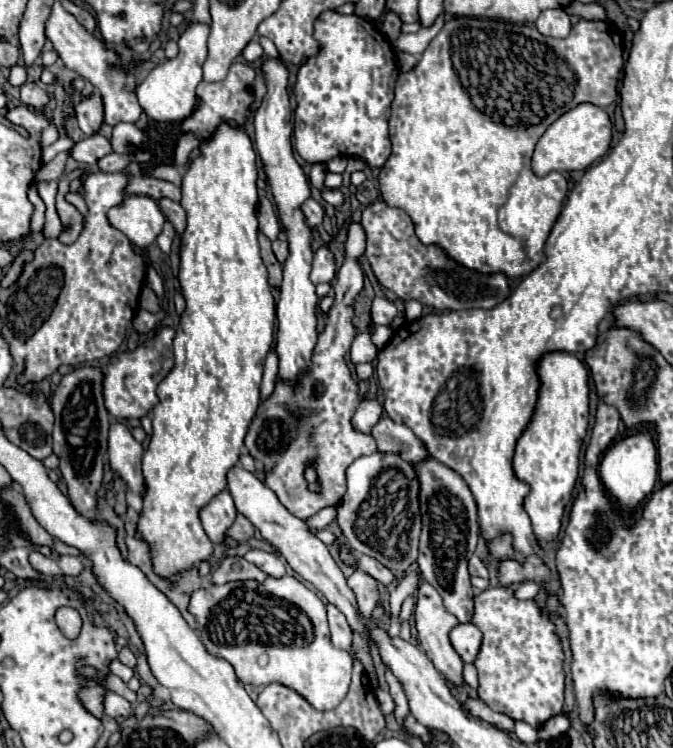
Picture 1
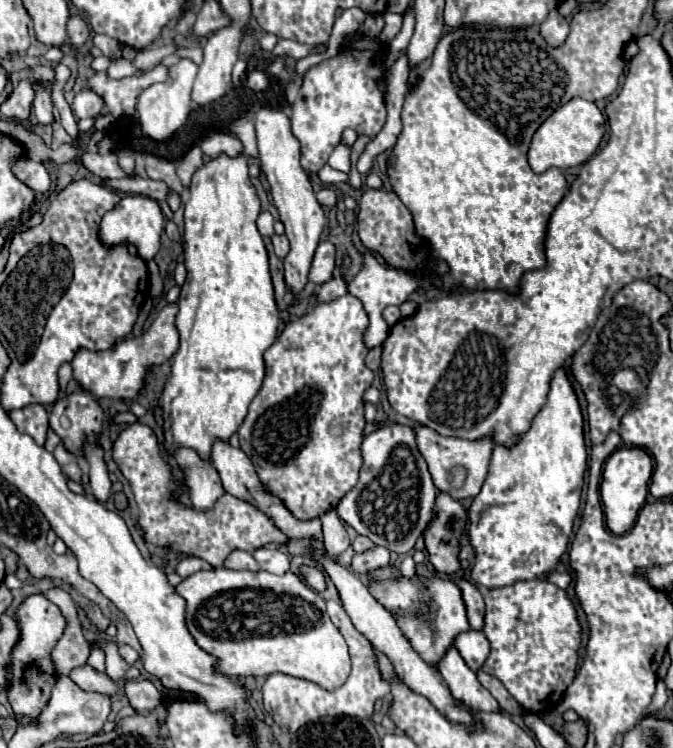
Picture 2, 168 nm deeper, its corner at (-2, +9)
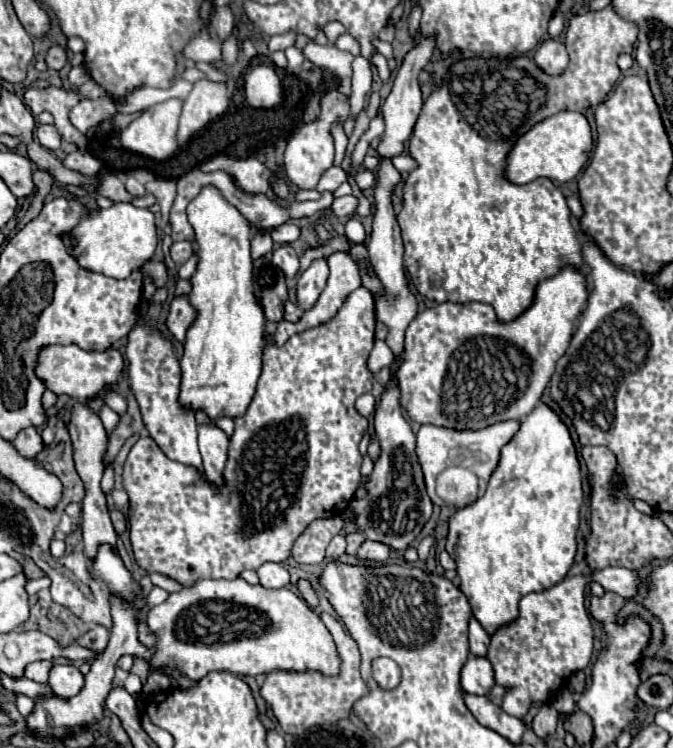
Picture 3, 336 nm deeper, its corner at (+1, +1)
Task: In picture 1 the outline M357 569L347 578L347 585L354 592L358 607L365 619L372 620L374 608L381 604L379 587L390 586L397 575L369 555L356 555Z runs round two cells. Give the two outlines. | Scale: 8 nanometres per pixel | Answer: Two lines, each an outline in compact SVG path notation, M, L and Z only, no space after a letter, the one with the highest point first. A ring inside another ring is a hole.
M356 555L357 558L357 568L361 569L361 571L365 571L368 575L371 575L372 578L376 579L377 584L381 586L390 586L395 579L397 579L397 575L393 574L390 569L387 569L385 565L382 565L378 560L374 559L374 557L369 557L369 555Z
M358 568L347 578L347 585L354 592L362 615L365 619L372 620L374 608L381 604L378 592L381 585L377 584L376 579L371 575Z

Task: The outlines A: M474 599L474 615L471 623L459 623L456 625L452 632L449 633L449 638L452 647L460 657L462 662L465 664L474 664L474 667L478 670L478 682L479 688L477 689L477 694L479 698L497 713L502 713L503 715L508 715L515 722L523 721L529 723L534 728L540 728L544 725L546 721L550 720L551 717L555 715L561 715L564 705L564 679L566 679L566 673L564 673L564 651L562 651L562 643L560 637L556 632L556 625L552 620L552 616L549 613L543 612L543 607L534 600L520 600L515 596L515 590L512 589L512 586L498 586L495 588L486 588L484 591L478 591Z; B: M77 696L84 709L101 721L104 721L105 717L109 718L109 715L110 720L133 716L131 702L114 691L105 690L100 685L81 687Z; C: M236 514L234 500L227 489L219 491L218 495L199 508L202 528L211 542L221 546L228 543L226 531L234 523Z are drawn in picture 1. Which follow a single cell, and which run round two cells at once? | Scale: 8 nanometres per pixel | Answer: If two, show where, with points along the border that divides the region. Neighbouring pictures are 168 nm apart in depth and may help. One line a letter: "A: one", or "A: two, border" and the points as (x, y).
A: two, border (471, 623), (479, 630), (482, 636), (475, 661), (472, 663)
B: two, border (105, 690), (102, 693), (102, 705), (105, 716)
C: one

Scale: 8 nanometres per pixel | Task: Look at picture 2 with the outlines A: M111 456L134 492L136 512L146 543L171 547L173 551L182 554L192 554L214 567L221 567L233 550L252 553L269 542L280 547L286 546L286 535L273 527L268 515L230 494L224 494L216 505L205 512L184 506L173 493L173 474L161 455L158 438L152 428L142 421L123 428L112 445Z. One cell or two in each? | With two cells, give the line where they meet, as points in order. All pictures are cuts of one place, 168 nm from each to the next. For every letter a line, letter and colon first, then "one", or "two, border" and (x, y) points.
A: one

